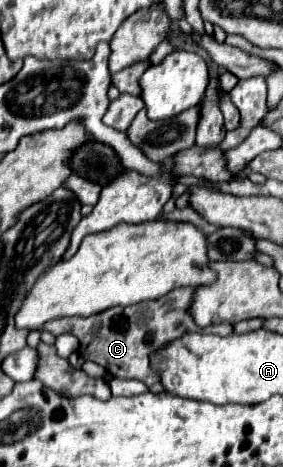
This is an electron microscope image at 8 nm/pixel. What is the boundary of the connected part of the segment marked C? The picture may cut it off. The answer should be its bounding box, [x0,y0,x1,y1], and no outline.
[42,287,230,387]

